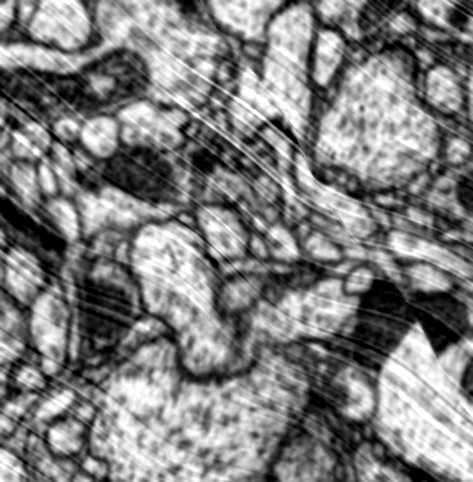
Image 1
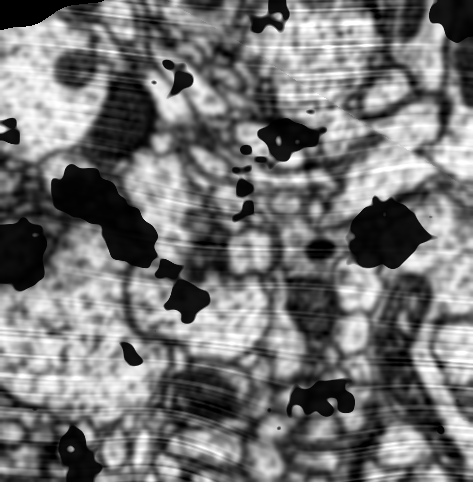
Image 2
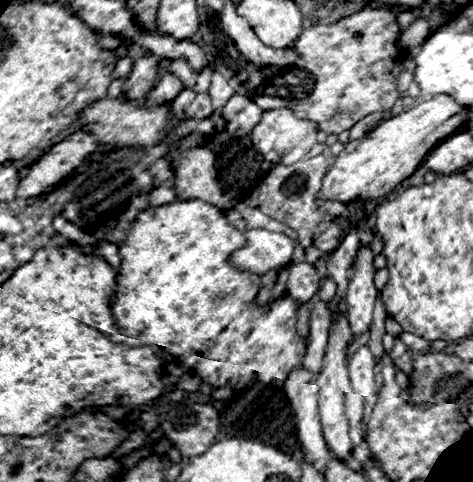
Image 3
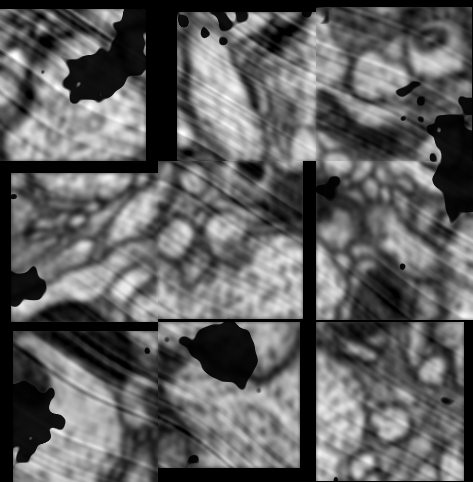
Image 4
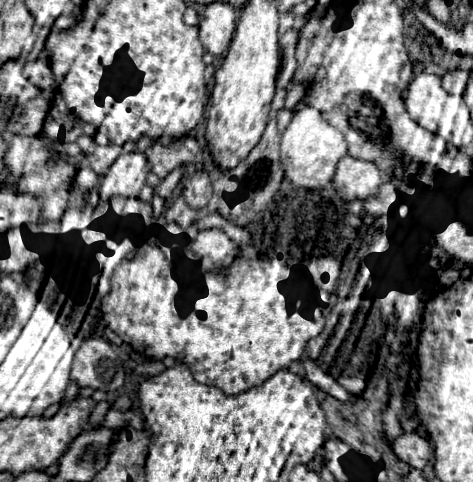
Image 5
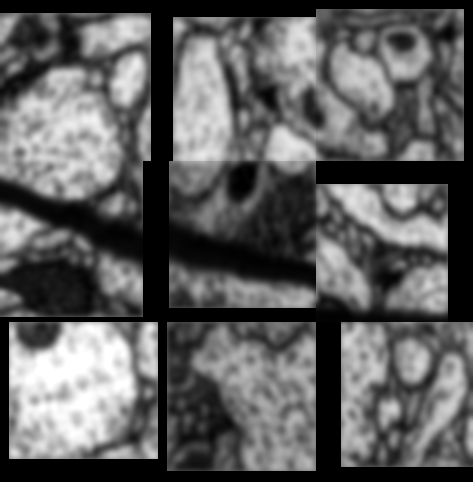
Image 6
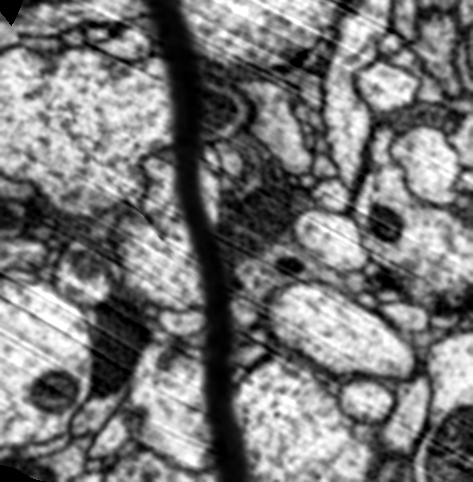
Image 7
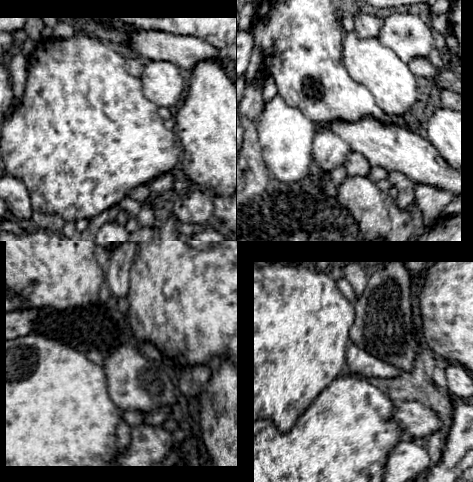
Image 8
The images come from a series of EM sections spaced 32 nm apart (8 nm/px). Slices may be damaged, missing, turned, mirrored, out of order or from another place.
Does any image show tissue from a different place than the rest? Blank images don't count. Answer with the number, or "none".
none

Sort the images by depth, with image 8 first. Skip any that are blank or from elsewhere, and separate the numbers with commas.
8, 7, 6, 5, 4, 3, 2, 1

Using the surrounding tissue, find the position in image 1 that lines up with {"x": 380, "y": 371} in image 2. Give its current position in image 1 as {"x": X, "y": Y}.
{"x": 58, "y": 109}

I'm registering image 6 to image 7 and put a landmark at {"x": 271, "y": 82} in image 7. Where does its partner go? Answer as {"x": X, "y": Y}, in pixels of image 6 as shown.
{"x": 368, "y": 288}

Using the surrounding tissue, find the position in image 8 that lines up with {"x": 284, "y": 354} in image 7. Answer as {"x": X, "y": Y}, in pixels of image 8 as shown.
{"x": 175, "y": 157}

